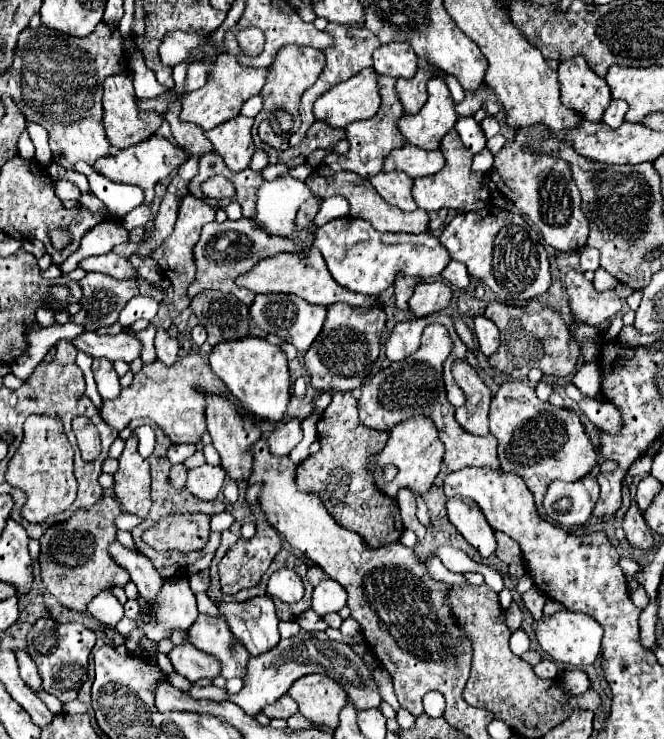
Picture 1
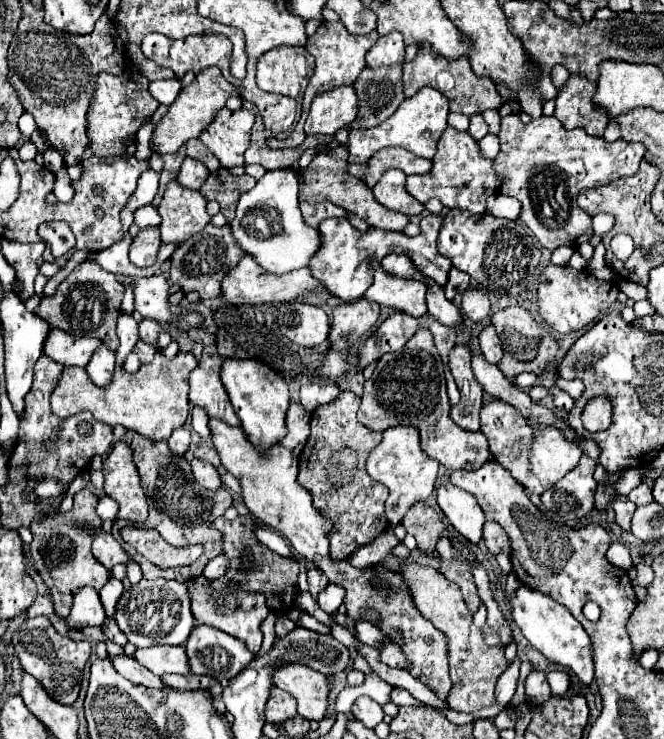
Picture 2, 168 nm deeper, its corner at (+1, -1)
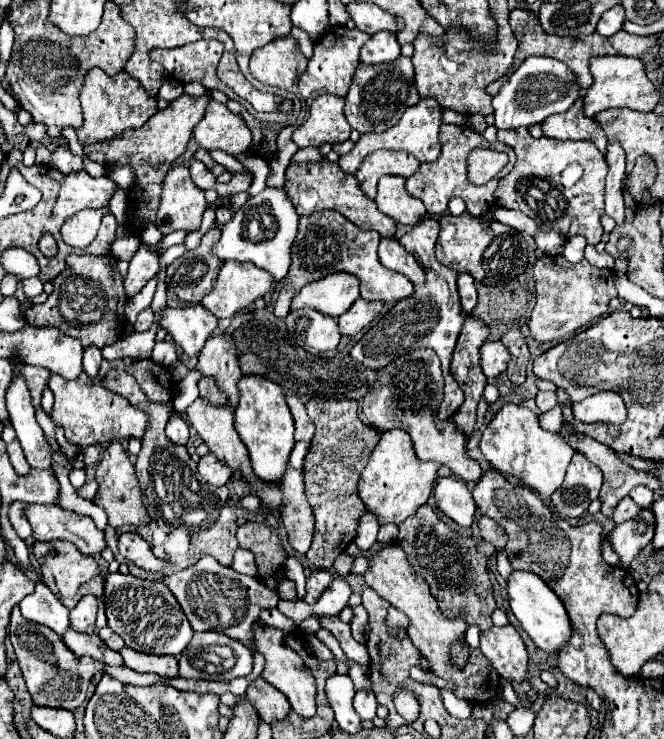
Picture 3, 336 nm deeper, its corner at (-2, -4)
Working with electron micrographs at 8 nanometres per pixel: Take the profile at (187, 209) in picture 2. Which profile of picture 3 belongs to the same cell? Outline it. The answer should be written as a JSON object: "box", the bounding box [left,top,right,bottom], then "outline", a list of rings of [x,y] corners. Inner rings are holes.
{"box":[157,166,207,230],"outline":[[[187,166],[171,168],[163,178],[157,210],[159,230],[199,230],[207,200],[189,176]]]}

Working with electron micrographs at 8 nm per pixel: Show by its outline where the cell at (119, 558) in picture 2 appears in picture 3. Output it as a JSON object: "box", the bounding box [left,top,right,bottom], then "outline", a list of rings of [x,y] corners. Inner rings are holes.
{"box":[23,504,105,556],"outline":[[[27,504],[23,514],[33,528],[31,536],[35,540],[69,540],[87,556],[101,554],[105,548],[103,532],[97,530],[89,516],[43,504]]]}

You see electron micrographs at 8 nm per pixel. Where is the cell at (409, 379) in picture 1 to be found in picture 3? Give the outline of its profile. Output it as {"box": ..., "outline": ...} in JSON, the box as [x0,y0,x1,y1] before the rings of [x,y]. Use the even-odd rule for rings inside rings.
{"box":[363,348,481,482],"outline":[[[421,348],[413,350],[387,368],[377,372],[375,388],[363,398],[363,420],[377,432],[401,428],[413,440],[413,450],[419,460],[431,460],[451,468],[465,482],[477,482],[481,478],[481,468],[475,460],[467,456],[465,438],[455,430],[451,420],[437,420],[437,404],[443,398],[443,376],[437,354],[433,350]]]}

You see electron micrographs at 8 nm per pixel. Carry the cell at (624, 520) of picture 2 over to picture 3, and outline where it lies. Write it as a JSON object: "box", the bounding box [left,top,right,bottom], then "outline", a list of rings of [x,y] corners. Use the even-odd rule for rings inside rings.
{"box":[613,496,641,524],"outline":[[[625,496],[625,498],[617,504],[617,508],[615,508],[615,512],[613,512],[613,520],[615,520],[615,524],[623,524],[625,520],[637,516],[639,512],[641,512],[641,508],[639,508],[629,496]]]}

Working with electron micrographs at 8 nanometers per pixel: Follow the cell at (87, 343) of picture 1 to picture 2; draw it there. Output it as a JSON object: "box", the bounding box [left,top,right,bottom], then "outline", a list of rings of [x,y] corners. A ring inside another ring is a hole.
{"box":[44,329,104,367],"outline":[[[52,329],[46,339],[44,355],[62,365],[86,367],[94,351],[102,345],[104,343],[98,337],[74,337],[62,329]]]}

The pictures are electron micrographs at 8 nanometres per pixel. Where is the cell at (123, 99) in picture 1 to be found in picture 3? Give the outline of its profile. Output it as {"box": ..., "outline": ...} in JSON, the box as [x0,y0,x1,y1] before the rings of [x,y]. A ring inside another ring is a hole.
{"box":[77,68,157,146],"outline":[[[91,68],[85,74],[85,84],[79,92],[79,100],[83,106],[83,126],[77,128],[79,142],[89,146],[93,142],[105,142],[117,136],[123,130],[143,126],[153,112],[157,112],[157,98],[149,96],[137,80],[133,80],[127,72],[119,72],[117,76],[105,76],[101,68]]]}

